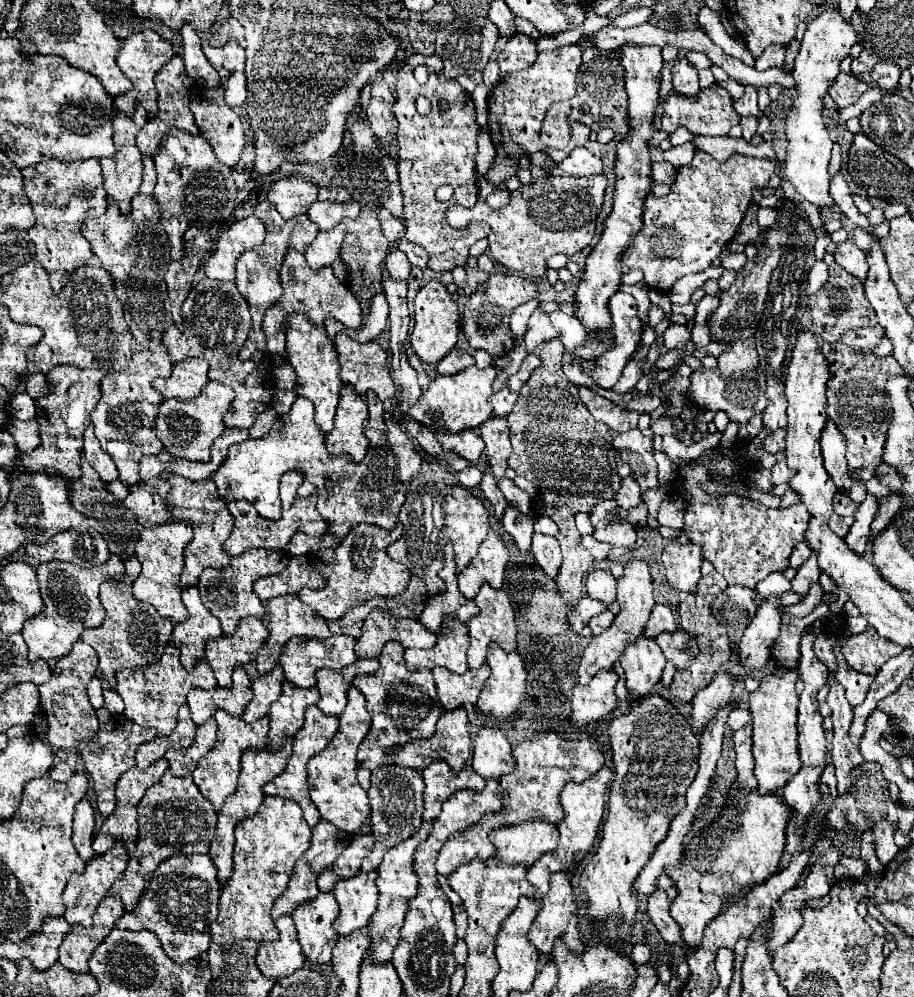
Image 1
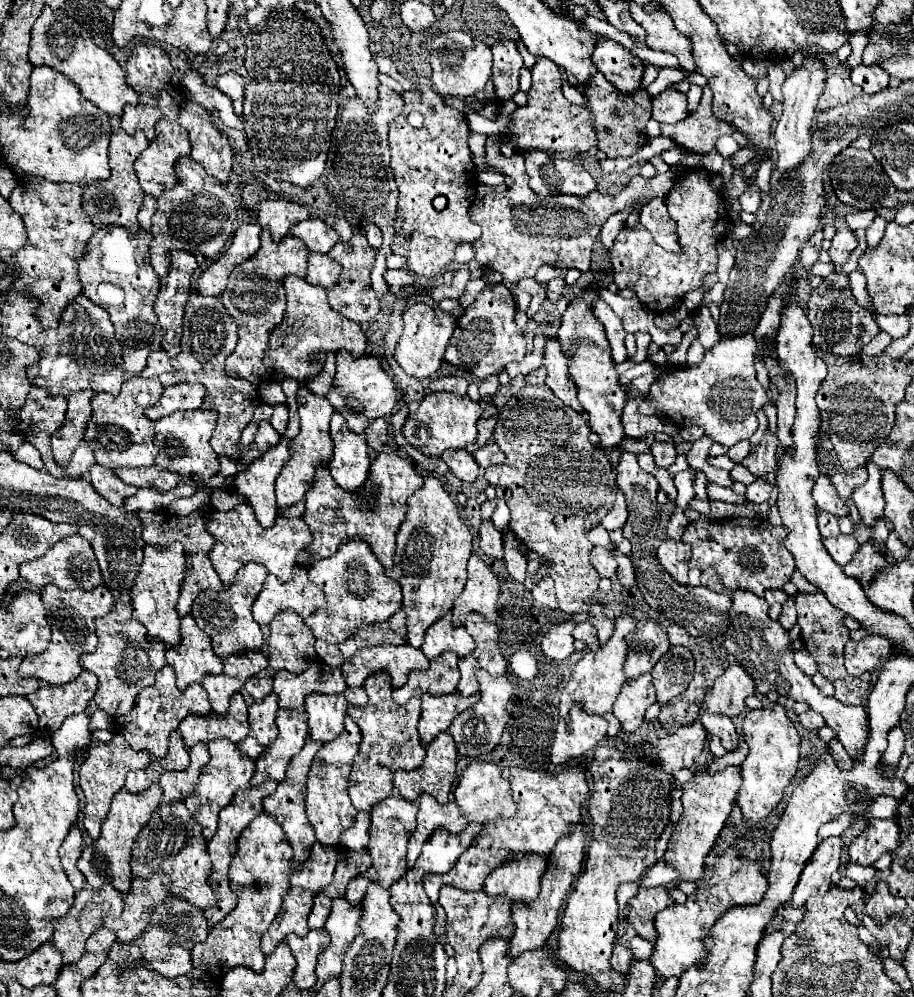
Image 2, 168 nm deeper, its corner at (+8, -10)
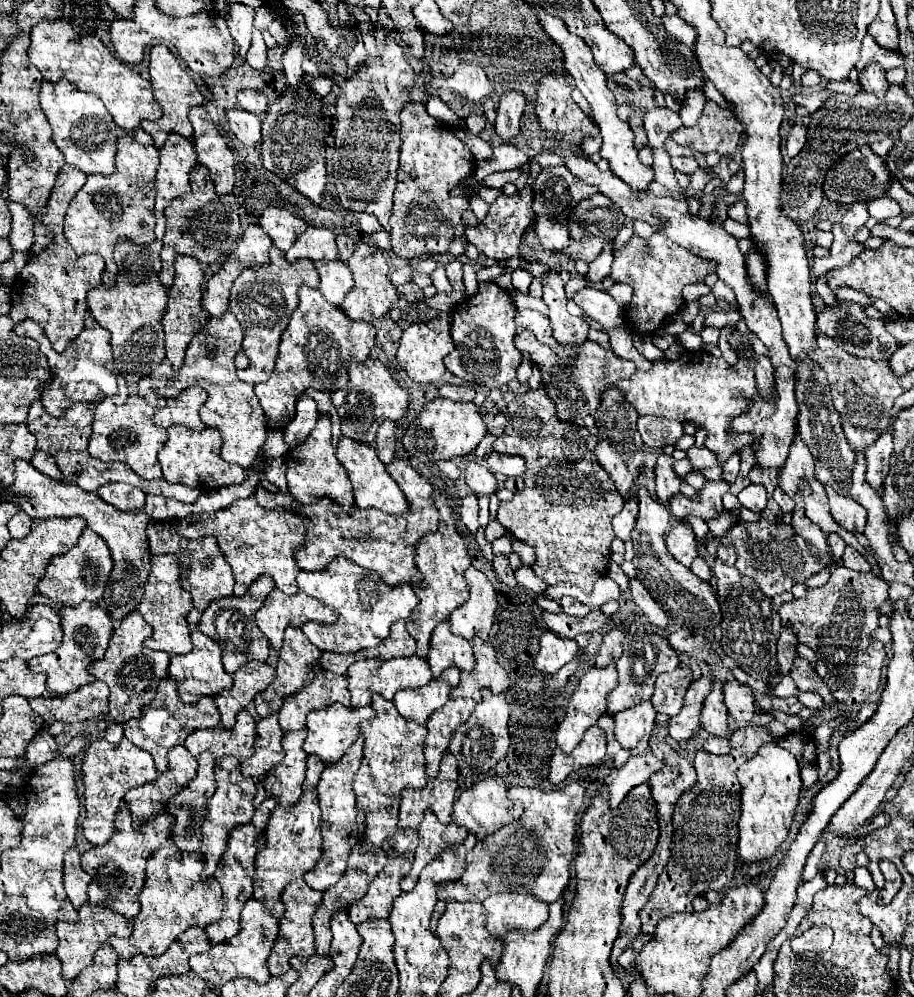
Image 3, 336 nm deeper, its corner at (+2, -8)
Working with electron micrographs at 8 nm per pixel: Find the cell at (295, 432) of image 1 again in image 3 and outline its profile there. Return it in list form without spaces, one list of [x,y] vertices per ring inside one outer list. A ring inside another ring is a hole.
[[[394,459],[394,463],[390,463],[386,469],[404,491],[412,511],[406,515],[386,515],[376,509],[362,511],[356,507],[352,515],[344,515],[342,507],[330,501],[328,497],[320,499],[314,505],[302,505],[298,509],[298,515],[302,517],[306,527],[306,541],[294,553],[294,559],[300,569],[306,571],[324,569],[326,563],[334,561],[334,557],[344,555],[350,557],[350,561],[358,563],[360,567],[376,571],[382,577],[382,581],[390,587],[402,583],[420,585],[424,581],[422,573],[414,563],[414,555],[418,541],[428,533],[436,533],[438,529],[438,509],[434,507],[432,501],[432,485],[402,459]]]

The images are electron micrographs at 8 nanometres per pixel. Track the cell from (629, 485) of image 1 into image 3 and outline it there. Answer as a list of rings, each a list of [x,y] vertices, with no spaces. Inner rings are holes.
[[[630,497],[622,509],[622,513],[618,513],[614,519],[612,519],[612,525],[614,525],[614,533],[622,539],[622,541],[628,541],[630,539],[630,533],[636,525],[636,515],[638,515],[638,503]]]

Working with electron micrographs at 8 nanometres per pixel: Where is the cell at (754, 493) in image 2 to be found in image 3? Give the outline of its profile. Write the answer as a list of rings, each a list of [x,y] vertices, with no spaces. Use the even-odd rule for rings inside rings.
[[[748,485],[746,489],[742,489],[738,493],[738,501],[740,501],[742,507],[760,513],[760,511],[764,511],[766,501],[768,501],[766,499],[766,489],[762,489],[760,485]]]

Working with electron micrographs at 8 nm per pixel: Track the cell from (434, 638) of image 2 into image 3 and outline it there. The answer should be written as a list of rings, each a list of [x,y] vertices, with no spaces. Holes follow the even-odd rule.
[[[440,623],[430,641],[430,655],[428,665],[432,671],[432,677],[438,679],[444,669],[458,667],[460,671],[472,671],[474,669],[474,657],[472,657],[472,643],[464,637],[450,633],[450,623]]]

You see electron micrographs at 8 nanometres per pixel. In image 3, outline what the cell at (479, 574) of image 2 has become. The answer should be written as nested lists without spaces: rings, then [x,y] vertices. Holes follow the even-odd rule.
[[[470,567],[466,571],[466,583],[468,583],[470,599],[462,607],[450,613],[448,617],[448,621],[452,619],[450,631],[468,641],[474,637],[488,641],[488,633],[494,623],[494,613],[498,609],[498,593],[494,591],[486,575],[476,567]]]

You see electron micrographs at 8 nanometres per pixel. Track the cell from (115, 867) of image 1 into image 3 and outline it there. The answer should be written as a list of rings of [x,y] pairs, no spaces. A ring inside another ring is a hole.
[[[82,905],[78,911],[80,919],[78,923],[58,923],[56,925],[56,935],[58,935],[58,949],[56,957],[62,961],[62,977],[64,981],[74,981],[84,967],[88,967],[96,955],[96,951],[112,937],[128,937],[132,933],[132,923],[126,921],[126,917],[118,917],[110,909],[98,909],[96,905]]]

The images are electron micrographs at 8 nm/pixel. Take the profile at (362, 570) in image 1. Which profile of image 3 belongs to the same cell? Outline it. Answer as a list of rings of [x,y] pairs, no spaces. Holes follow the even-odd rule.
[[[336,557],[320,571],[300,571],[296,581],[300,591],[338,613],[338,621],[332,627],[314,623],[302,627],[302,633],[314,641],[320,651],[330,653],[356,653],[360,649],[378,647],[390,635],[390,627],[396,621],[406,621],[418,605],[418,597],[412,589],[406,589],[406,585],[402,589],[390,589],[390,585],[380,581],[378,573],[368,571],[346,557]]]

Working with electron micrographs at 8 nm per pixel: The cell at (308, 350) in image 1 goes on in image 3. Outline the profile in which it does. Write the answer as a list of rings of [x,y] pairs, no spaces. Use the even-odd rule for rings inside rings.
[[[322,415],[320,421],[316,423],[314,431],[308,435],[308,439],[304,443],[300,443],[294,449],[288,449],[286,453],[286,463],[288,463],[288,491],[290,495],[298,501],[298,503],[316,503],[322,497],[330,497],[332,501],[336,501],[346,513],[350,513],[354,509],[354,493],[352,493],[352,485],[350,479],[346,477],[346,471],[342,469],[340,461],[334,455],[334,447],[332,447],[332,429],[330,429],[330,417]]]

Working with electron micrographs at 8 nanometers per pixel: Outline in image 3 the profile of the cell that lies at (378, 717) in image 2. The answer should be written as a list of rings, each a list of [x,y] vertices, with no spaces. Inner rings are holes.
[[[372,697],[372,707],[376,711],[374,719],[362,721],[362,737],[364,737],[364,759],[354,777],[354,793],[358,797],[356,809],[360,813],[358,819],[358,833],[364,841],[372,845],[382,845],[390,839],[396,831],[398,823],[398,807],[400,807],[400,793],[402,789],[424,789],[426,787],[426,773],[424,773],[424,741],[426,741],[426,727],[414,725],[406,721],[394,707],[394,703]]]

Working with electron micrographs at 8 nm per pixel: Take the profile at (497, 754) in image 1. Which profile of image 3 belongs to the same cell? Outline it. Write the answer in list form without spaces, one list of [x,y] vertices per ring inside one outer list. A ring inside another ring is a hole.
[[[486,777],[486,779],[478,781],[476,785],[472,785],[472,789],[460,793],[458,801],[454,803],[452,821],[456,825],[472,831],[476,835],[476,839],[484,839],[488,835],[496,833],[502,825],[520,819],[520,815],[522,815],[522,805],[508,801],[504,781],[500,781],[500,777]]]

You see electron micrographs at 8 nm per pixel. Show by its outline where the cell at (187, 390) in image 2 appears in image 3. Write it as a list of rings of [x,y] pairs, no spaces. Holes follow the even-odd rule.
[[[198,387],[184,389],[178,397],[166,399],[166,407],[154,415],[154,425],[168,429],[172,425],[184,425],[194,431],[202,431],[204,425],[200,421],[198,409],[206,401],[206,391]]]

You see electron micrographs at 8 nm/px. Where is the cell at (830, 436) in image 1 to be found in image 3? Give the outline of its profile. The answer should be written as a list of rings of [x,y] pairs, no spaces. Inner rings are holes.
[[[826,487],[826,491],[828,491],[834,521],[850,533],[864,533],[868,511],[862,505],[858,505],[852,497],[838,495],[832,487]]]

